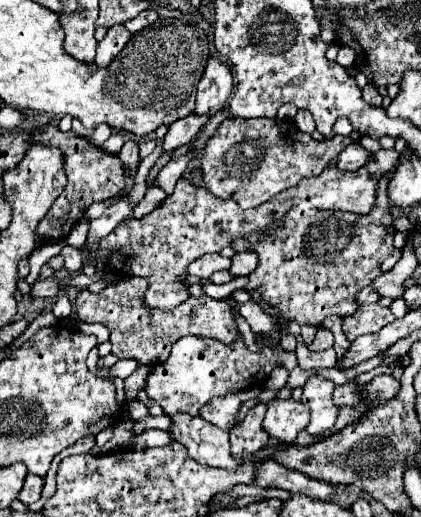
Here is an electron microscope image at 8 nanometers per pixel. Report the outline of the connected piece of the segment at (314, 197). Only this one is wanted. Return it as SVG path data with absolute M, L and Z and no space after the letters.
M378 150L376 154L372 154L368 164L356 172L346 172L346 170L340 170L338 166L328 166L320 176L304 178L296 188L282 192L280 194L282 202L286 208L290 208L292 204L296 204L296 198L300 198L300 200L308 198L308 200L312 200L312 204L318 210L346 210L346 212L354 212L354 214L370 214L370 210L376 204L378 182L384 174L394 170L394 166L398 164L398 158L400 158L400 154L396 150Z

